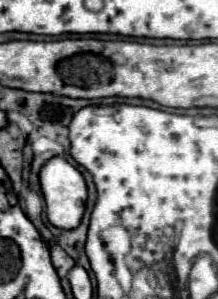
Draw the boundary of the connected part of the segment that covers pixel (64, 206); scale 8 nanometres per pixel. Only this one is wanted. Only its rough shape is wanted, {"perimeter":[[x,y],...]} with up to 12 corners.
{"perimeter":[[63,156],[41,168],[49,222],[77,228],[87,200],[83,174]]}

